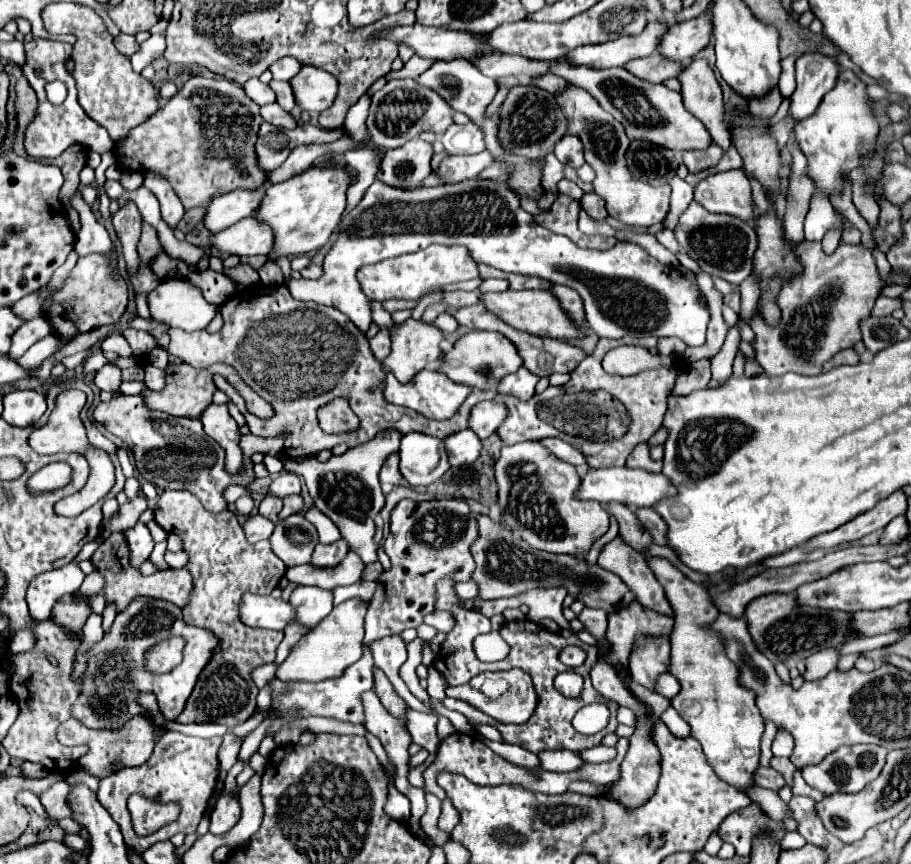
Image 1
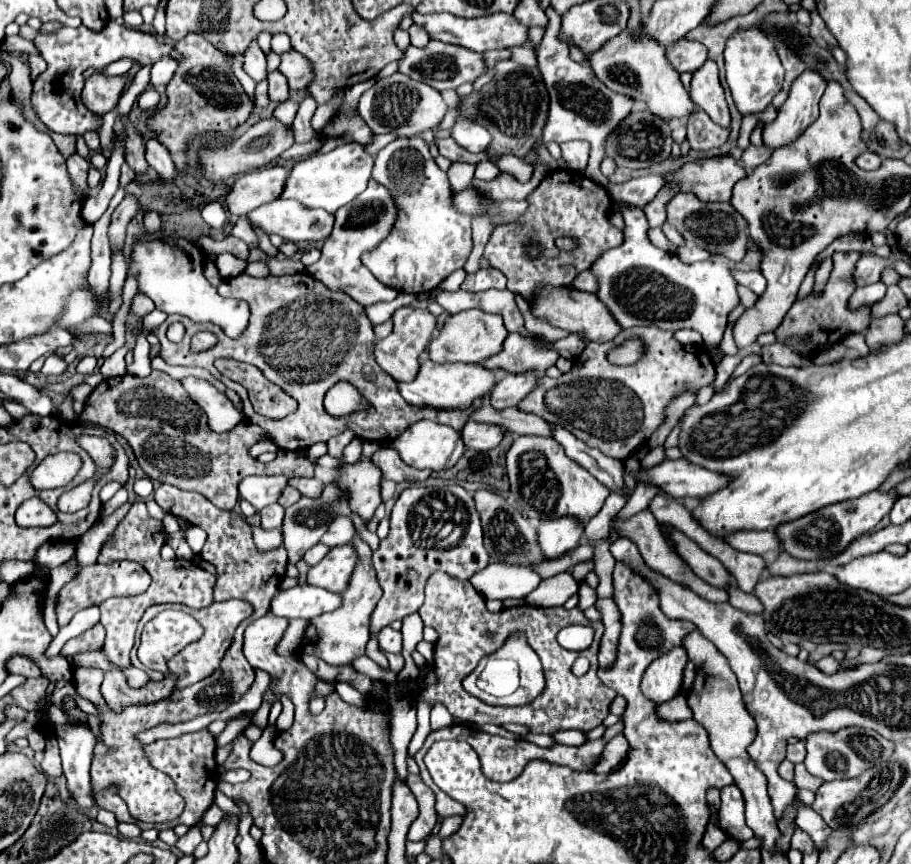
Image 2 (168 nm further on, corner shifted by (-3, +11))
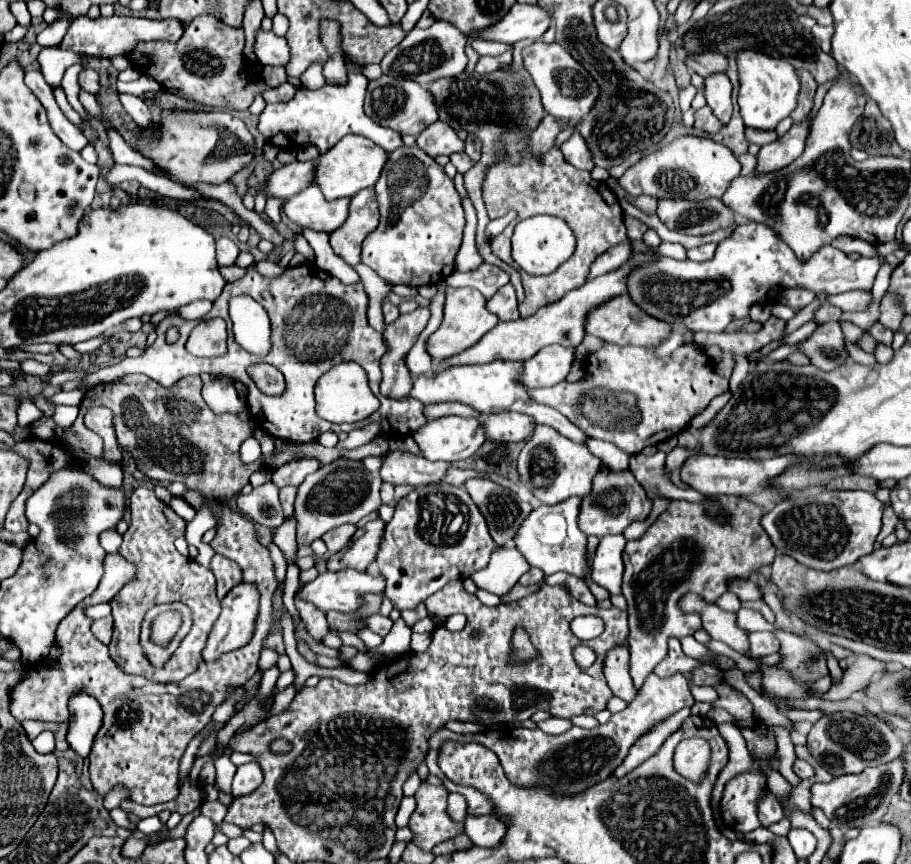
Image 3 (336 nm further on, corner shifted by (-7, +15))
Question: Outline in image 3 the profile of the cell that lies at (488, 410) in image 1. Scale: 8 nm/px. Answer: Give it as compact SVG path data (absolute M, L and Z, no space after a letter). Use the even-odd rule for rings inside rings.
M547 346L543 352L537 352L531 360L523 362L523 374L519 380L527 390L555 386L557 382L565 380L573 358L575 348Z

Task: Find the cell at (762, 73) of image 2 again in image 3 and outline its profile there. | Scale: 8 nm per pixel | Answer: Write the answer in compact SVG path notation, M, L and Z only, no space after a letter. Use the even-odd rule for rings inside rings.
M741 48L737 52L737 70L739 70L739 108L745 126L759 128L759 130L773 130L797 104L799 94L799 78L795 68L785 60L771 58L765 52L753 48Z

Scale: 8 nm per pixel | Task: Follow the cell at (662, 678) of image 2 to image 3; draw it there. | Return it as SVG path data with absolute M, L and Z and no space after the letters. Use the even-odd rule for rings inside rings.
M681 672L669 676L669 678L659 678L657 674L649 674L641 692L637 698L627 704L627 708L619 714L613 714L607 724L601 724L595 730L583 730L573 726L565 734L551 736L541 732L539 728L535 730L525 730L525 728L497 728L497 730L485 730L477 734L455 734L447 728L439 728L435 736L429 738L429 752L427 752L427 766L429 772L435 774L447 792L459 792L467 800L467 814L471 816L483 816L491 814L491 800L485 800L481 792L475 792L473 788L459 788L451 784L439 770L435 756L437 748L441 746L443 740L463 740L463 742L481 742L489 750L493 750L505 770L505 776L519 784L519 786L531 786L533 782L547 784L551 790L557 792L581 792L583 788L589 788L591 784L597 784L599 780L605 780L613 770L617 768L619 762L623 762L623 756L627 756L627 750L631 744L651 728L651 724L657 724L659 720L665 720L667 716L675 714L679 708L693 706L693 696L689 692L689 678Z

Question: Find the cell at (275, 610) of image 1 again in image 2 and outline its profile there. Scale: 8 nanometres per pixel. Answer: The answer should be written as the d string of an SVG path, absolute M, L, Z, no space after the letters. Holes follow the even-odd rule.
M295 586L271 600L271 610L275 616L283 616L287 620L305 618L311 620L323 612L335 610L341 604L341 594L327 592L319 586Z

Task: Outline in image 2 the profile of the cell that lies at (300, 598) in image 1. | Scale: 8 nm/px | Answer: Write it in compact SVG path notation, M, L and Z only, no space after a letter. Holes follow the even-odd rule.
M353 544L331 548L329 554L309 570L307 582L341 594L351 580L355 564L357 564L357 552Z

